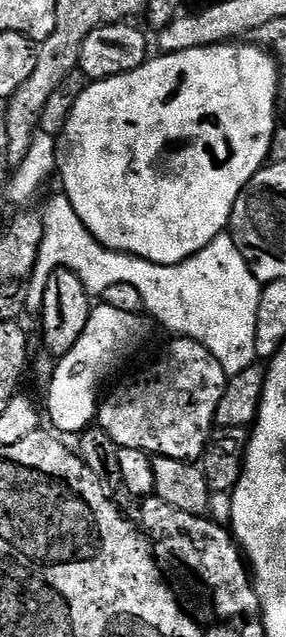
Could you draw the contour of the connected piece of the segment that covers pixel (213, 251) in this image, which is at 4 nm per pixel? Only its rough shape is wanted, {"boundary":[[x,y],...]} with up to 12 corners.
{"boundary":[[57,193],[26,311],[62,267],[244,373],[263,284],[228,233],[176,265],[113,251]]}

